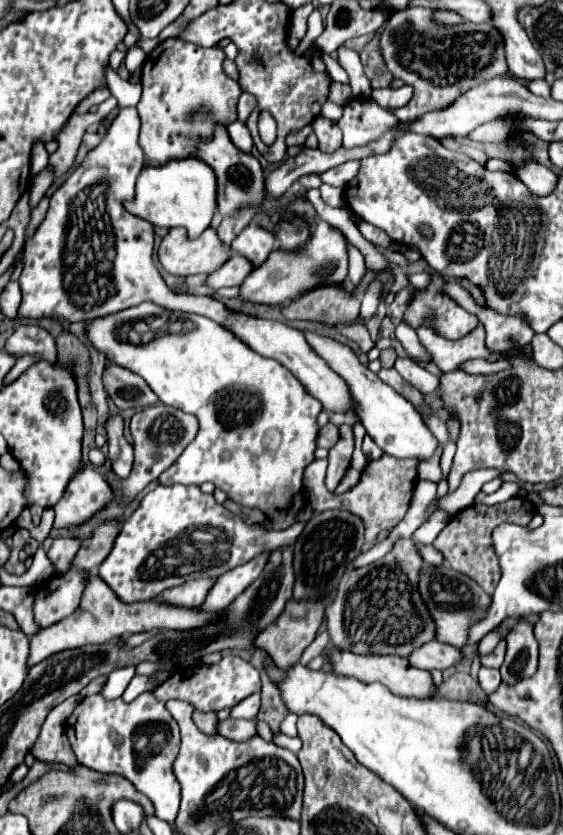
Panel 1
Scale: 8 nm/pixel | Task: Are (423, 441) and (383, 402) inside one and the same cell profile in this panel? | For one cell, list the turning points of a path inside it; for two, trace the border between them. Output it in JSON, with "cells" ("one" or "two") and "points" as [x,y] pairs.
{"cells":"one","points":[[400,423]]}

